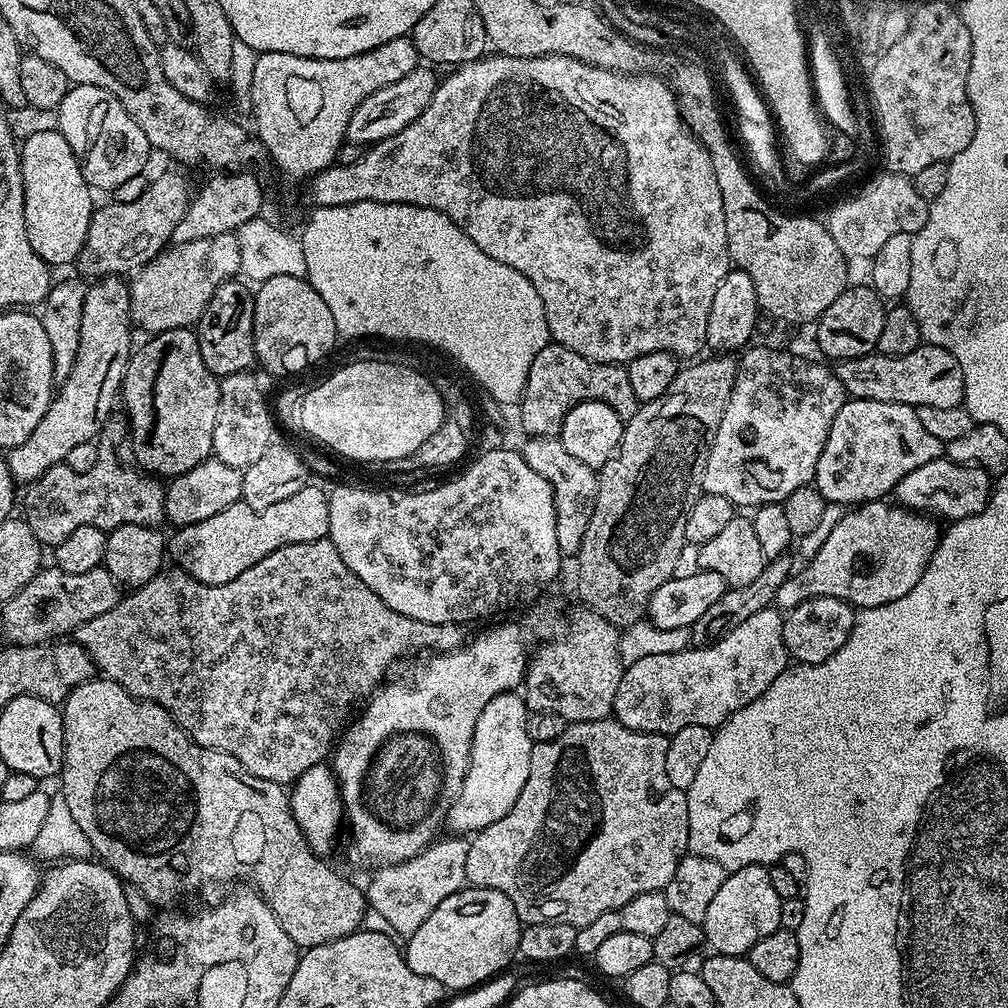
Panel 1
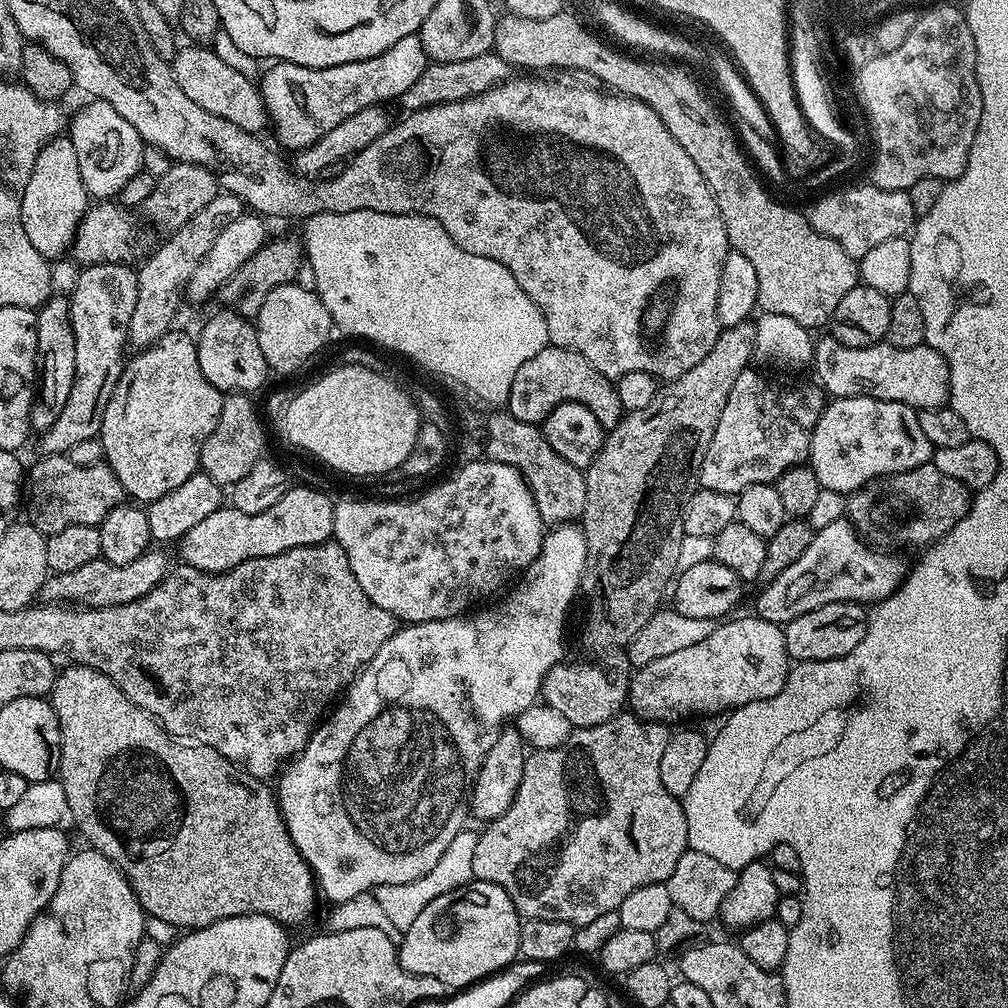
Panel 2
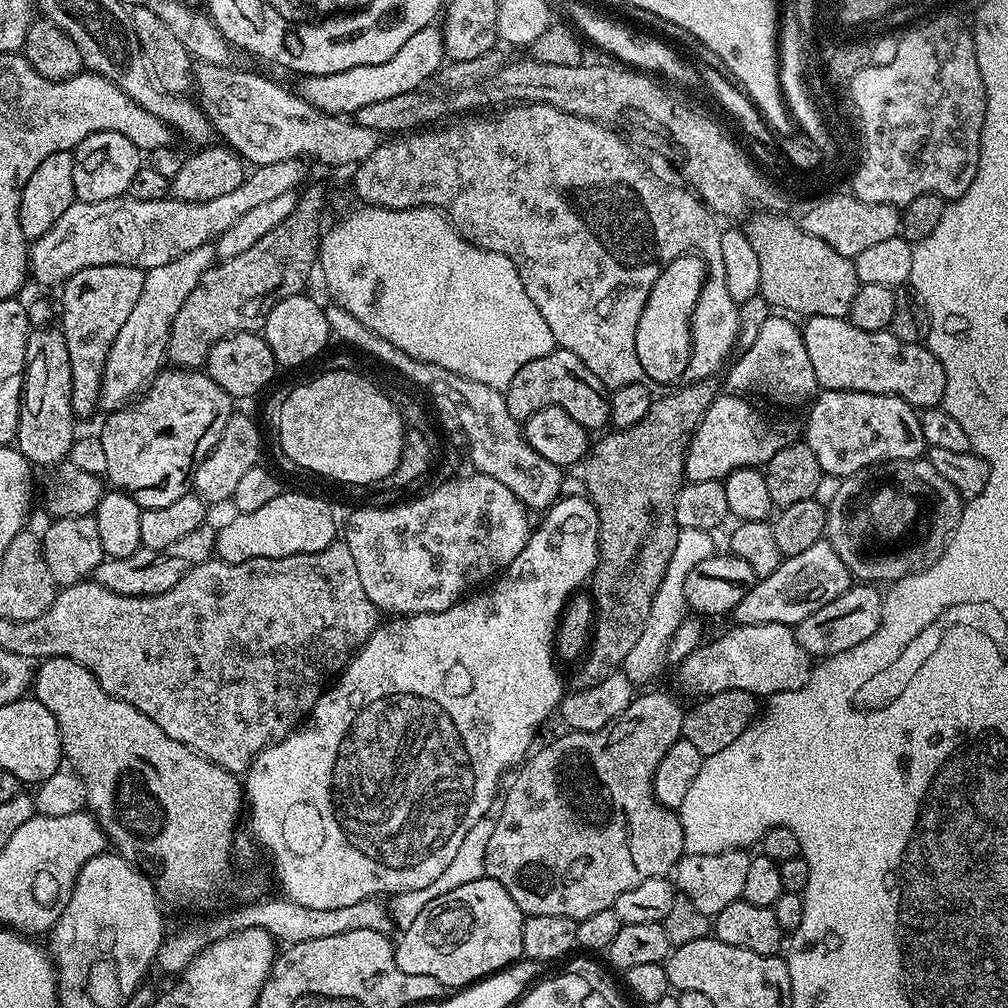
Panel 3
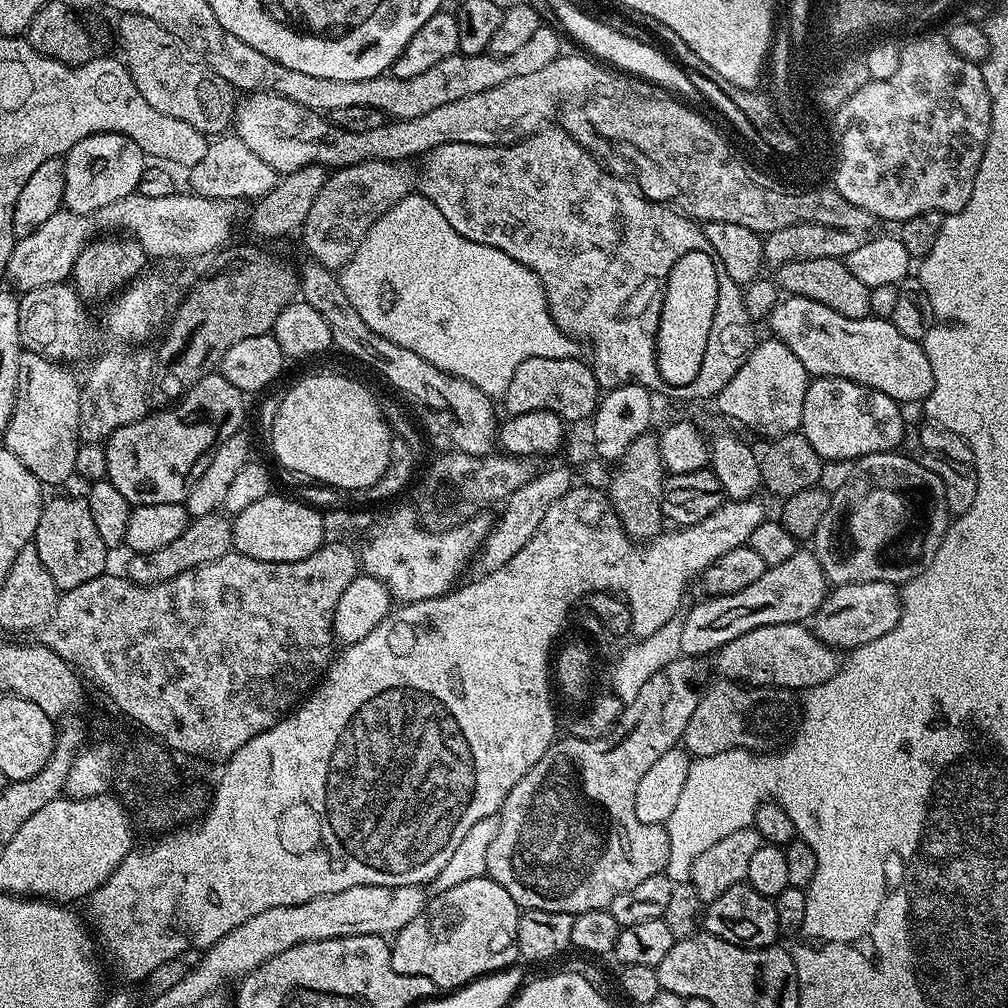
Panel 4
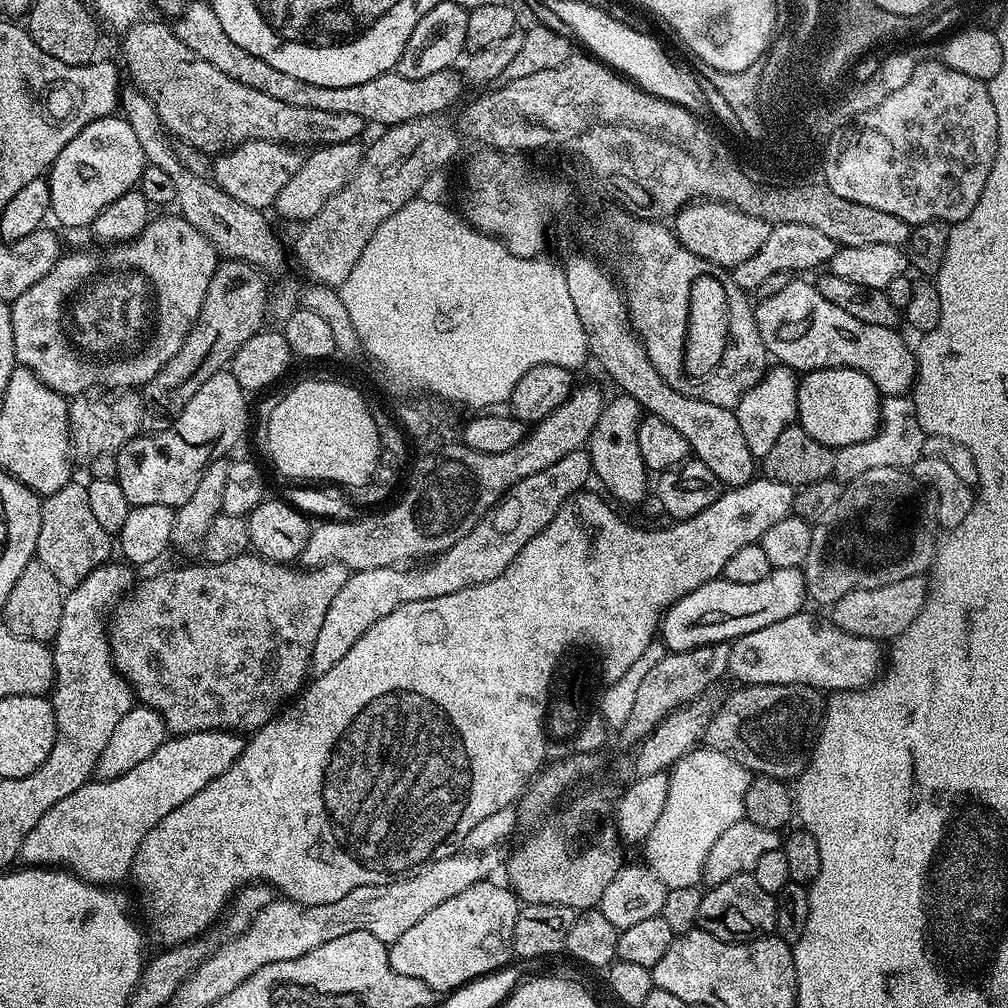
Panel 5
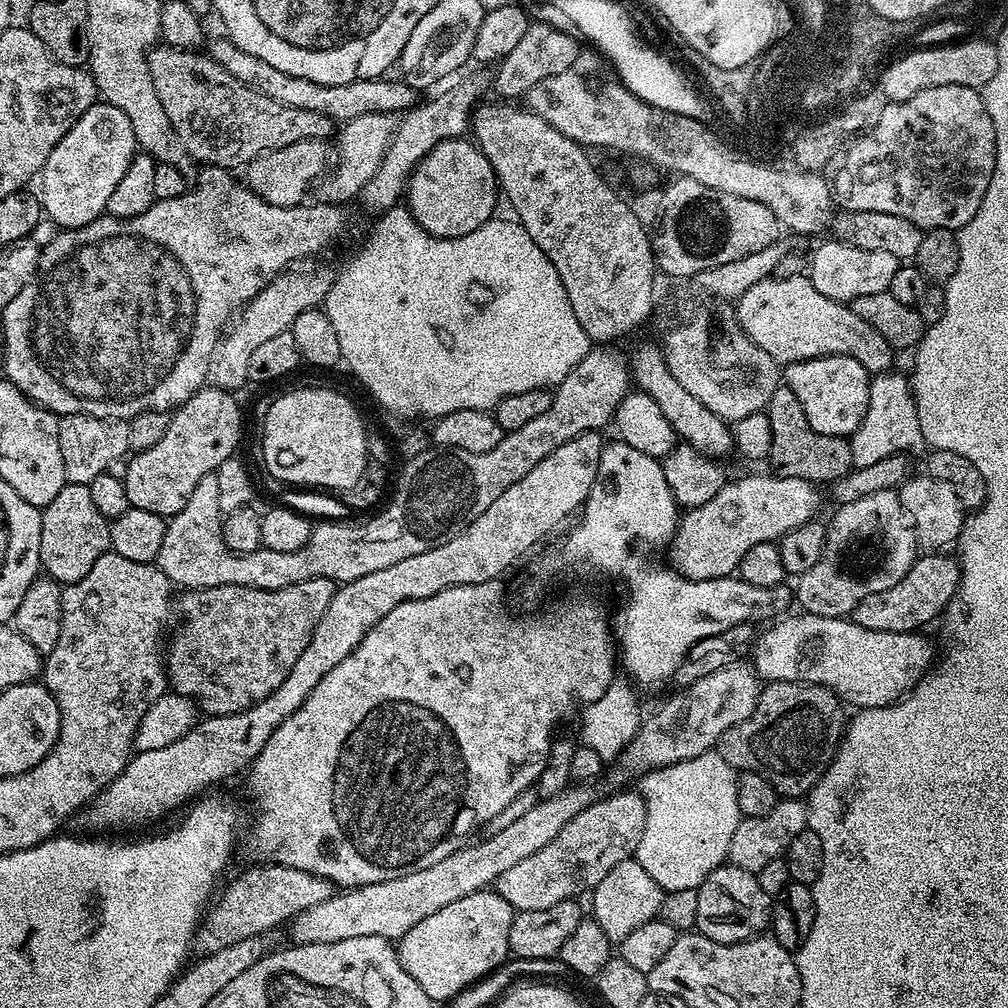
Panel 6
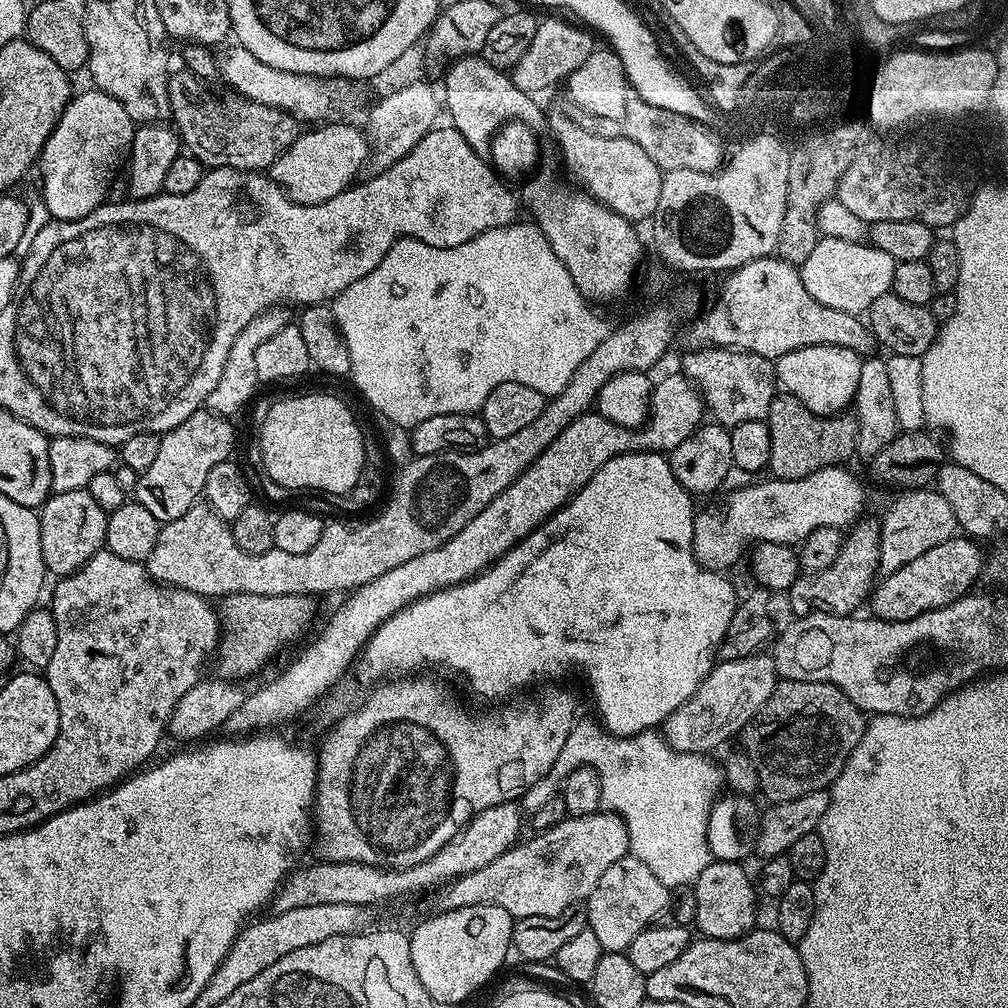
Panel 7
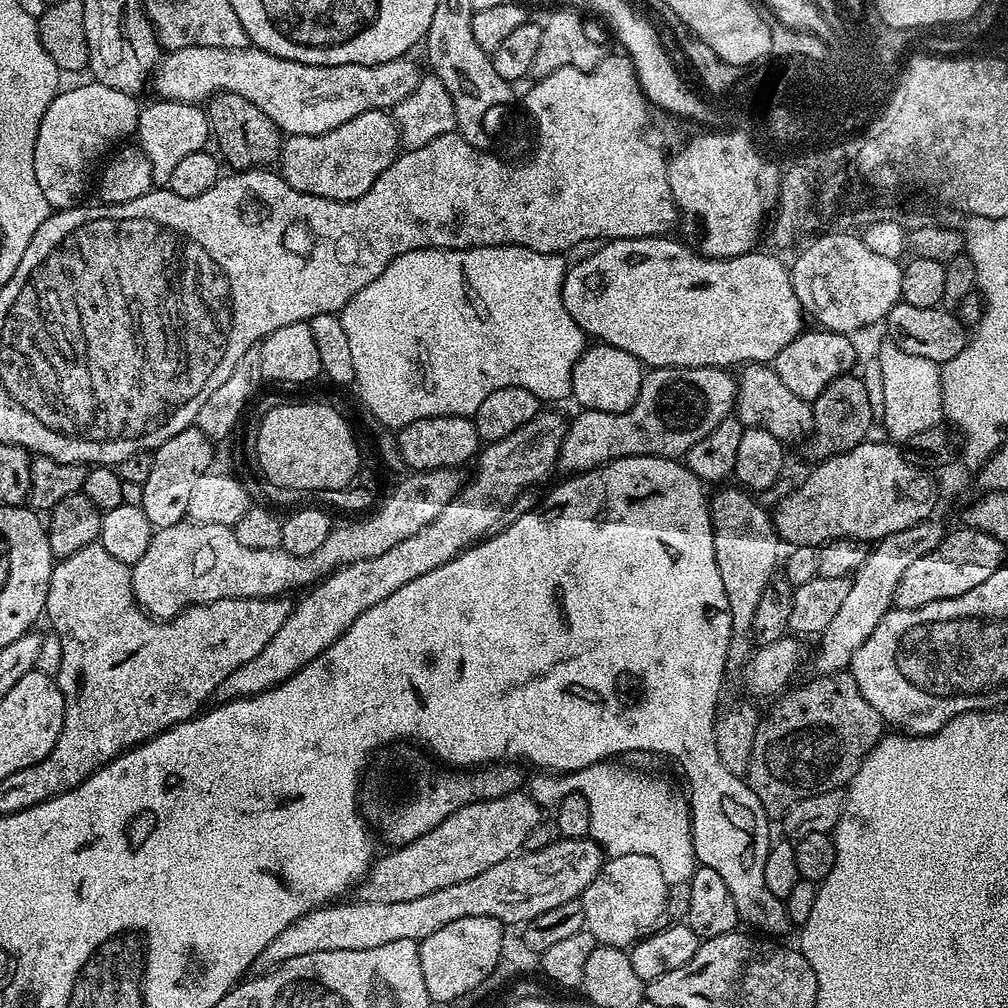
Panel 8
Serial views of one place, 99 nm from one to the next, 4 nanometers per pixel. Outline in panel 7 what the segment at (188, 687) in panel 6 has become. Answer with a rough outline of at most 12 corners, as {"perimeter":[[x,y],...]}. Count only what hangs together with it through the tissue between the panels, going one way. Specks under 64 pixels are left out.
{"perimeter":[[230,594],[215,675],[266,667],[316,616],[313,597]]}

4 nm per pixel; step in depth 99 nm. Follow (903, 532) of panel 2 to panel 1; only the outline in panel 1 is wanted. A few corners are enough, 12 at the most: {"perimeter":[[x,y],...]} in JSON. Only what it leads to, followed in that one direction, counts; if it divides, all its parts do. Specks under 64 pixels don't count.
{"perimeter":[[941,458],[906,474],[894,496],[955,522],[977,516],[987,468]]}

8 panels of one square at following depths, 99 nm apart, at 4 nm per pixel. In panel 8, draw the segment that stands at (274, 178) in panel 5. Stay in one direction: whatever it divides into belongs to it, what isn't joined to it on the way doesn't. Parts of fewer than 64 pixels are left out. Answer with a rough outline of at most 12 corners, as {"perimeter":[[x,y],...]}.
{"perimeter":[[391,111],[288,136],[280,177],[357,200],[401,151]]}

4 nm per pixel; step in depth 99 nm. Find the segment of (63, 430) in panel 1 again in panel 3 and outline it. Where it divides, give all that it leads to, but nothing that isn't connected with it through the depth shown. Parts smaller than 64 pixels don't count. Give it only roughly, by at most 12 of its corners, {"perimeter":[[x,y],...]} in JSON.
{"perimeter":[[111,264],[64,281],[58,321],[72,410],[100,408],[102,370],[145,269]]}

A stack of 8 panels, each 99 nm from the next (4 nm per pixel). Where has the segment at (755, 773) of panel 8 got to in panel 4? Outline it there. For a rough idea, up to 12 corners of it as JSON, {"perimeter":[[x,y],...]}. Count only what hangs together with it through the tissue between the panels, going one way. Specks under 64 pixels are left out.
{"perimeter":[[723,678],[682,744],[693,757],[767,754],[795,736],[793,689]]}

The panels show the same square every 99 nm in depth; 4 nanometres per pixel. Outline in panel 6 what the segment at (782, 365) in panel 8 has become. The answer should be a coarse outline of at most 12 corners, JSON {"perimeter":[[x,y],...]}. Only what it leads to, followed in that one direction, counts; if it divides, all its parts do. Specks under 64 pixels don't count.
{"perimeter":[[858,358],[794,362],[782,380],[818,434],[849,438],[869,405]]}

